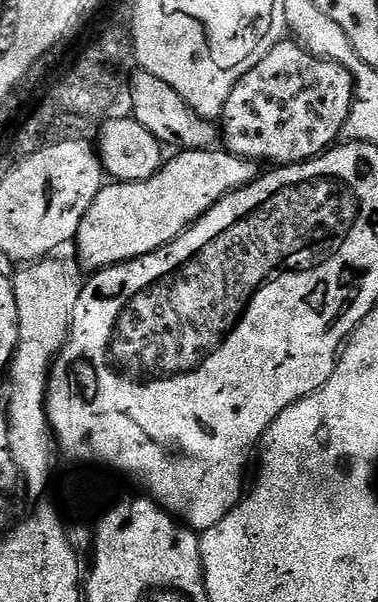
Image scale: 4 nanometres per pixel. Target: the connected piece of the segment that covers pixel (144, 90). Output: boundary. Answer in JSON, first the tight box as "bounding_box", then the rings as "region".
{"bounding_box":[131,70,218,150],"region":[[[136,70],[136,73],[132,76],[131,115],[142,126],[146,126],[146,130],[150,130],[150,134],[154,134],[154,138],[158,138],[161,145],[169,146],[168,144],[173,144],[173,149],[176,150],[211,149],[215,145],[212,143],[217,143],[218,140],[218,128],[213,121],[201,119],[174,89],[166,86],[166,82],[162,82],[162,78],[154,78],[154,74],[143,70]]]}

